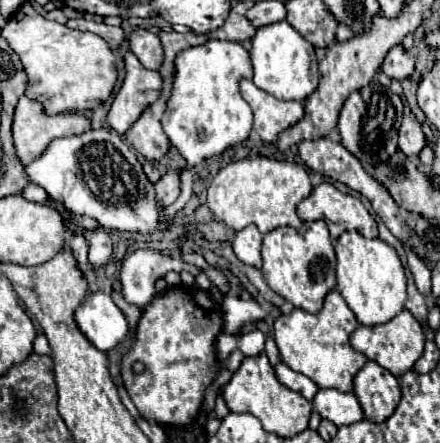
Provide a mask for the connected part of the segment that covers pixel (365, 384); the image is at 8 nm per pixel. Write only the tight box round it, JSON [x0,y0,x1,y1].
[354,362,400,424]

